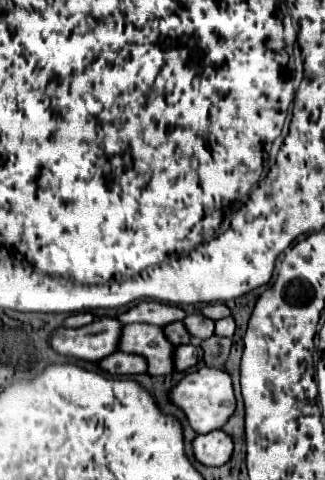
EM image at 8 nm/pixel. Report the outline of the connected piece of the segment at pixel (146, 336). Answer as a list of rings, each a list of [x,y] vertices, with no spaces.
[[[126,324],[118,340],[118,352],[144,356],[148,360],[150,376],[164,376],[174,370],[170,362],[170,354],[174,352],[174,346],[166,342],[160,326]]]

